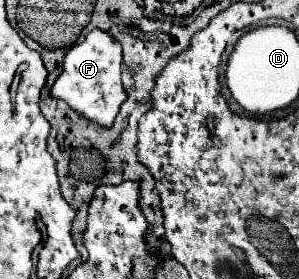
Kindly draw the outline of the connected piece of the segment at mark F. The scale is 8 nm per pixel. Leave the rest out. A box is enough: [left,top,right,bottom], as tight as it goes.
[51,29,127,127]

